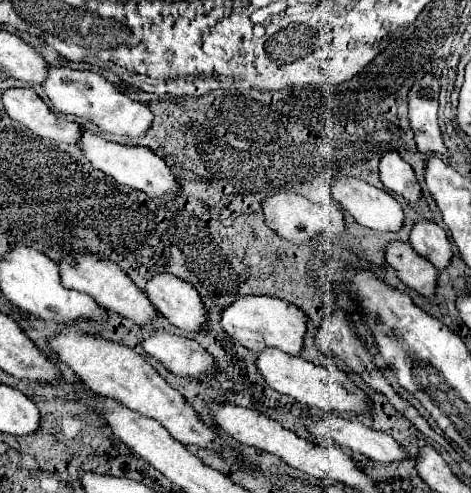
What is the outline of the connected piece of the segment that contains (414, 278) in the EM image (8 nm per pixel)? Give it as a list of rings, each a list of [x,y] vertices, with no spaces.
[[[390,243],[386,249],[386,261],[408,289],[414,289],[426,299],[434,299],[438,271],[430,261],[420,257],[410,245]]]

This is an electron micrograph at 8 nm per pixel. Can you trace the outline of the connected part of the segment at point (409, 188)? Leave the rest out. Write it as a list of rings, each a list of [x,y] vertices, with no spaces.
[[[386,153],[380,161],[380,179],[386,189],[404,197],[410,203],[416,203],[422,195],[420,183],[414,175],[414,169],[396,153]]]

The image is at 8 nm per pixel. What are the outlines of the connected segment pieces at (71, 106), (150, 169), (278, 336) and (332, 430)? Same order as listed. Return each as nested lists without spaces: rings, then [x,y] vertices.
[[[52,67],[48,71],[48,79],[42,85],[44,93],[50,97],[56,111],[76,117],[86,117],[94,125],[98,125],[102,131],[114,133],[114,135],[128,135],[144,137],[148,129],[152,127],[154,115],[150,109],[138,101],[132,101],[128,95],[120,93],[112,83],[108,83],[102,75],[96,75],[92,71],[74,71],[68,67]]]
[[[84,131],[82,139],[80,139],[80,149],[84,151],[86,159],[100,171],[104,171],[106,175],[114,177],[118,183],[128,185],[136,191],[144,191],[150,197],[168,197],[168,195],[178,195],[180,193],[180,183],[176,181],[172,169],[166,165],[166,161],[162,157],[158,157],[156,153],[152,153],[146,147],[126,147],[114,141],[106,141],[96,133]]]
[[[240,297],[238,301],[234,301],[230,307],[226,307],[222,311],[222,327],[224,331],[236,339],[238,343],[242,343],[244,347],[252,349],[252,351],[260,351],[266,347],[274,347],[280,349],[284,353],[290,355],[300,355],[302,345],[304,345],[304,333],[306,333],[306,313],[284,301],[284,299],[276,299],[276,297]]]
[[[330,415],[326,419],[308,419],[308,431],[318,439],[334,439],[338,445],[348,447],[354,453],[362,453],[372,461],[392,463],[404,461],[410,453],[388,433],[374,431],[360,421],[342,419],[338,415]]]

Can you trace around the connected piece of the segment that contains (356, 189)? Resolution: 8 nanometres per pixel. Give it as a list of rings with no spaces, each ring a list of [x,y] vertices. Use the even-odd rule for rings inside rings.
[[[346,179],[332,185],[336,201],[360,225],[374,231],[400,231],[404,227],[402,205],[382,189],[358,179]]]

